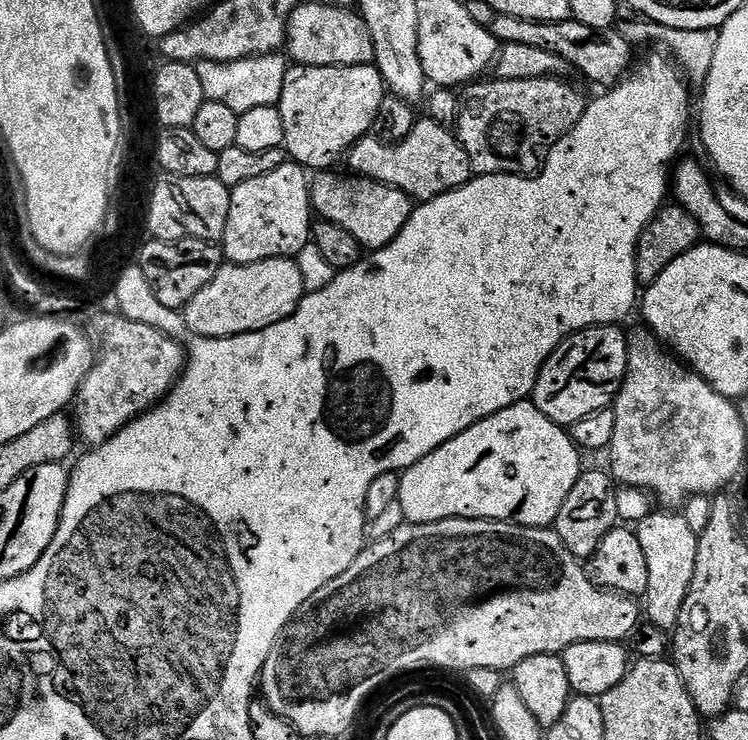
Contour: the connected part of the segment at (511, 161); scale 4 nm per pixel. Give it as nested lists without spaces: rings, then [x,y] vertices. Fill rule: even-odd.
[[[547,76],[522,82],[488,79],[463,89],[456,138],[466,150],[475,175],[532,176],[544,163],[544,151],[553,148],[580,121],[586,99],[564,78]]]

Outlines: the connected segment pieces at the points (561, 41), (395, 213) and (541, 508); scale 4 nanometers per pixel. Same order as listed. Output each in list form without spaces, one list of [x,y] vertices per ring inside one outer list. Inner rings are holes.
[[[496,15],[491,26],[494,38],[498,38],[501,45],[517,44],[518,46],[534,46],[534,50],[546,50],[558,58],[562,58],[569,66],[569,69],[581,72],[592,84],[597,84],[600,90],[607,90],[616,87],[633,67],[634,47],[630,42],[618,33],[617,30],[607,28],[606,30],[594,30],[590,26],[582,26],[582,22],[574,19],[566,19],[562,22],[538,22],[537,20],[527,20],[526,18],[514,18],[513,16]]]
[[[324,170],[311,181],[312,210],[319,219],[330,222],[359,242],[361,249],[384,248],[400,233],[410,218],[414,201],[402,190],[367,180],[365,176],[339,176],[336,170]]]
[[[531,399],[519,400],[514,406],[506,406],[506,410],[498,410],[498,414],[490,414],[490,418],[482,418],[474,426],[462,430],[454,438],[447,440],[438,450],[426,454],[414,466],[405,468],[400,476],[400,499],[398,503],[402,506],[402,514],[409,524],[433,524],[439,520],[499,520],[501,522],[512,522],[526,526],[527,528],[552,528],[558,518],[558,510],[562,510],[562,502],[570,498],[570,490],[574,490],[574,482],[578,482],[582,471],[580,465],[581,449],[576,447],[571,435],[561,425],[556,424]]]

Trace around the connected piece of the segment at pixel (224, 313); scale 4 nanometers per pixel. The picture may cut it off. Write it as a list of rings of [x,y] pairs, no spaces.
[[[272,258],[253,264],[225,263],[214,282],[210,282],[206,290],[198,290],[182,310],[184,326],[192,336],[205,336],[211,340],[261,332],[266,326],[290,318],[305,295],[302,272],[295,259]]]

